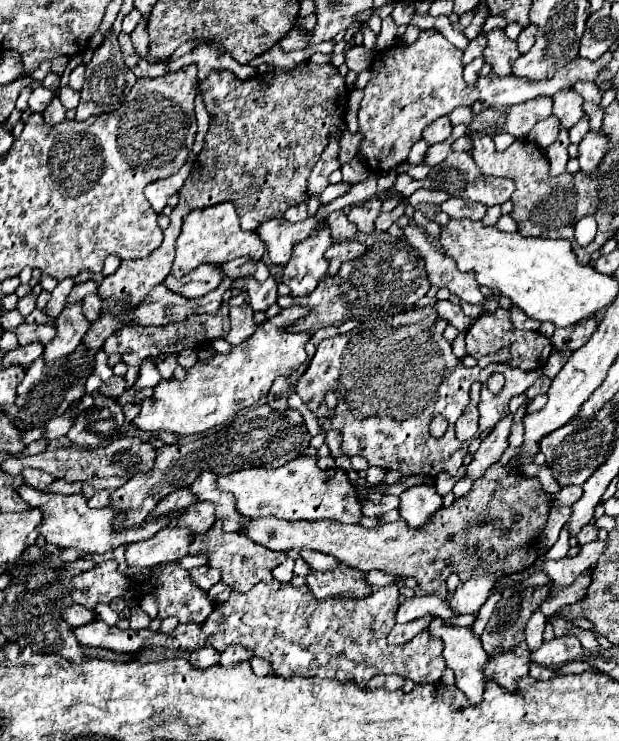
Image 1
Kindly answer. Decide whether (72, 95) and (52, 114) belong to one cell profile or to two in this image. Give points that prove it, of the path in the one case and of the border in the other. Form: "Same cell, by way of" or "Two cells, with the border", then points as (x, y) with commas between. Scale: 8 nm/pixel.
Two cells, with the border (57, 97), (60, 99), (62, 106), (64, 106), (64, 108), (66, 108), (67, 111)

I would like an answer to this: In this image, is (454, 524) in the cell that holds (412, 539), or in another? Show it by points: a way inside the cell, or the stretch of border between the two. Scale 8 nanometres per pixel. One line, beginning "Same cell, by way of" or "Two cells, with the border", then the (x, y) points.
Same cell, by way of (433, 535)

